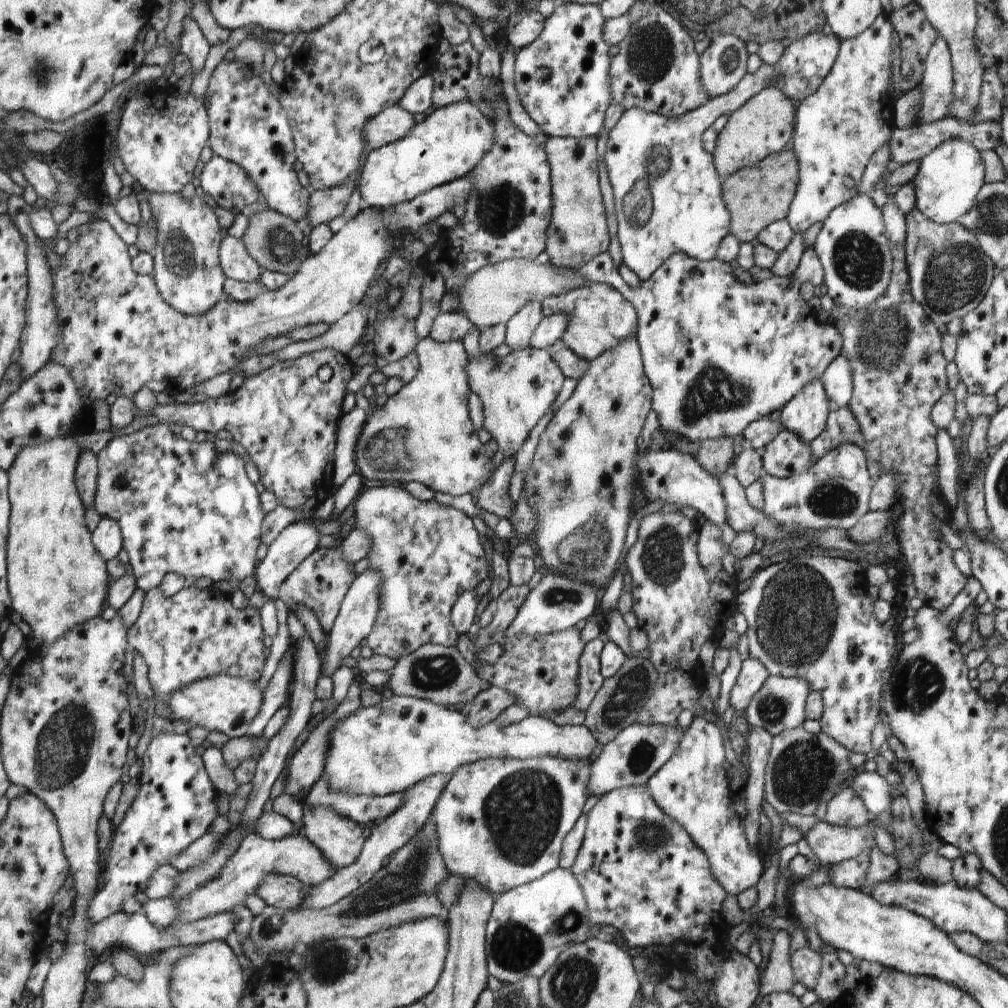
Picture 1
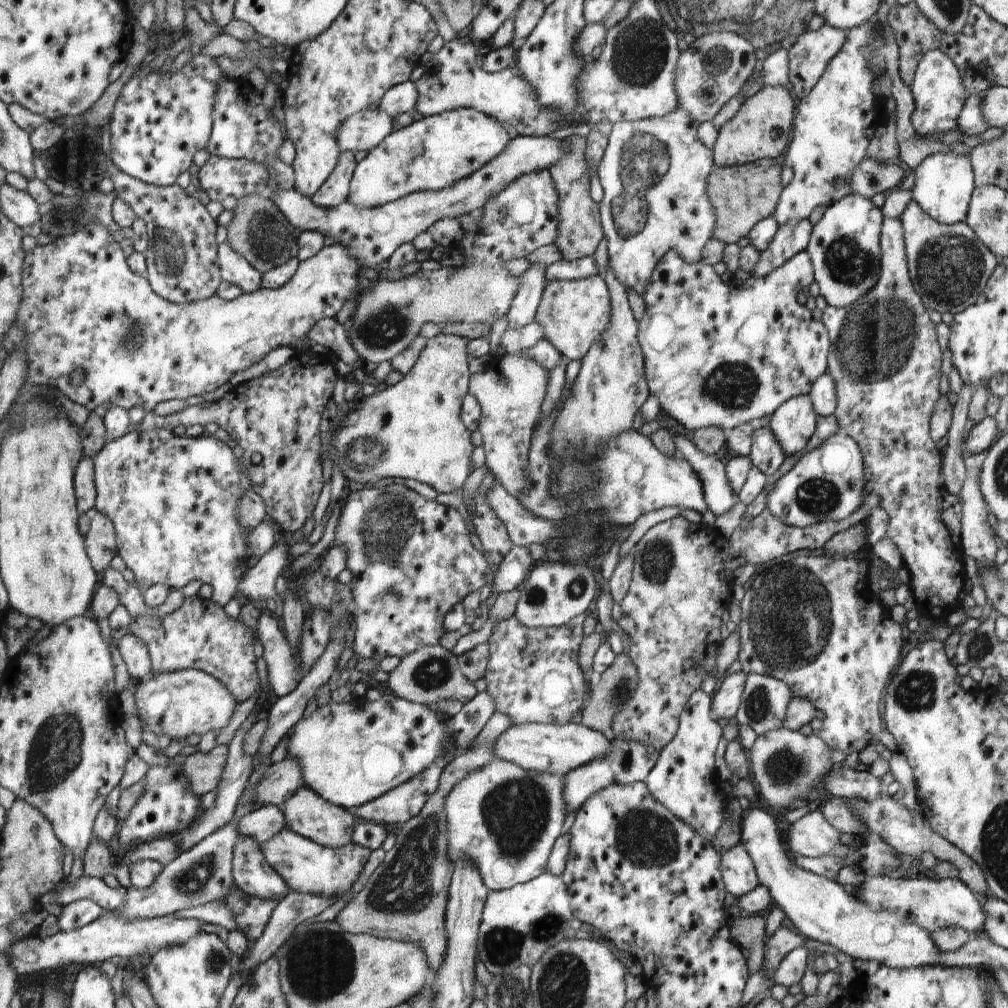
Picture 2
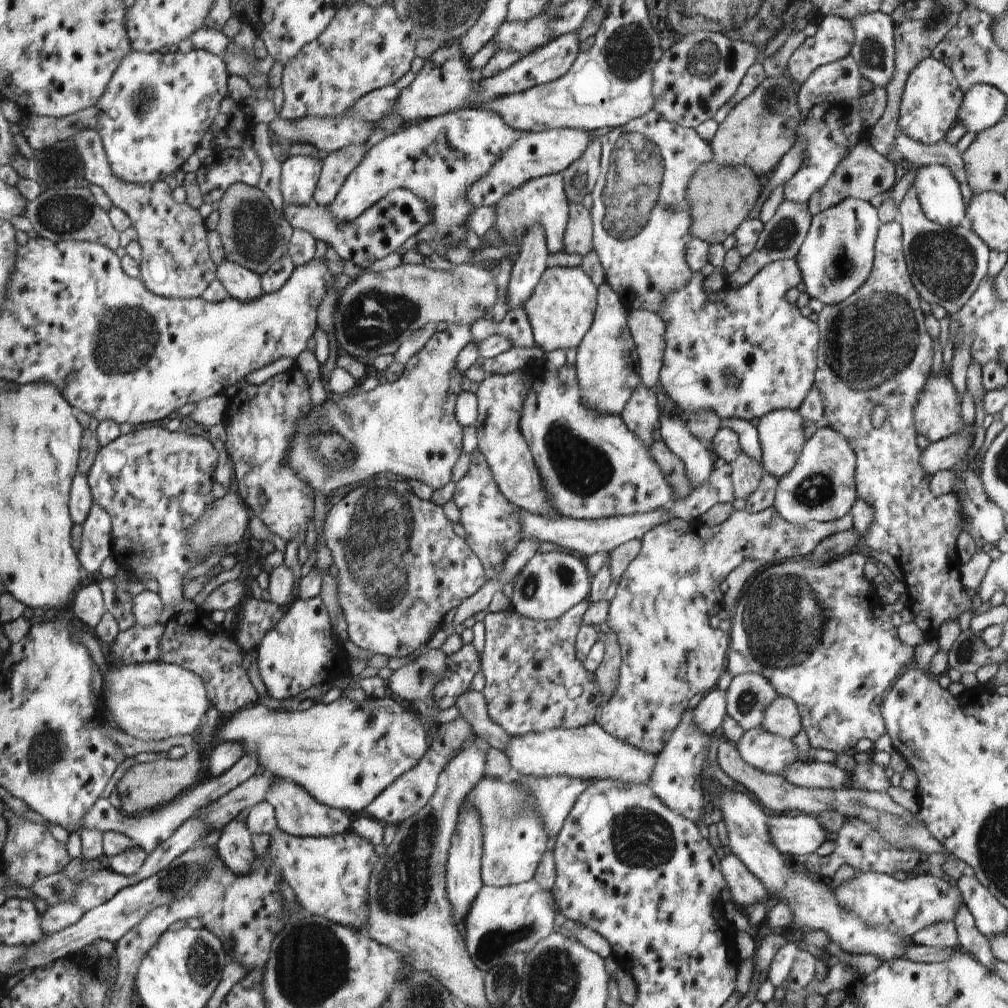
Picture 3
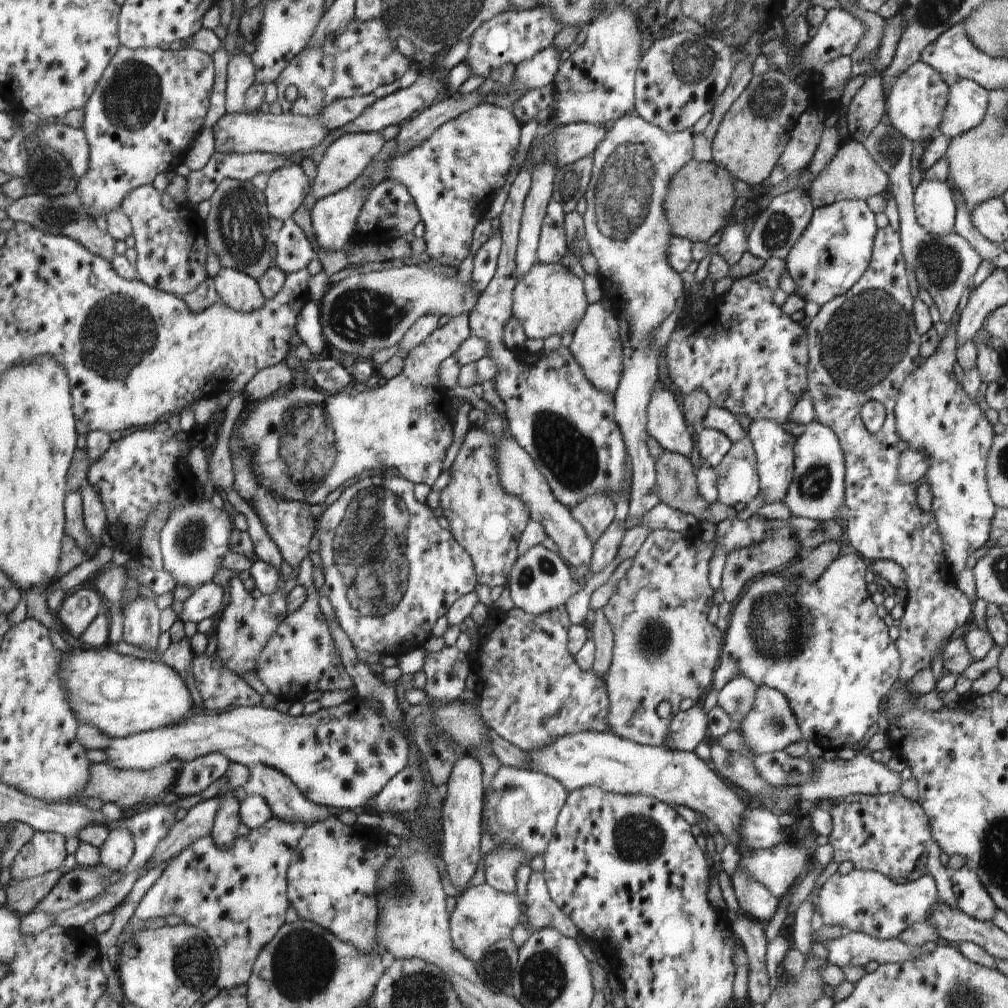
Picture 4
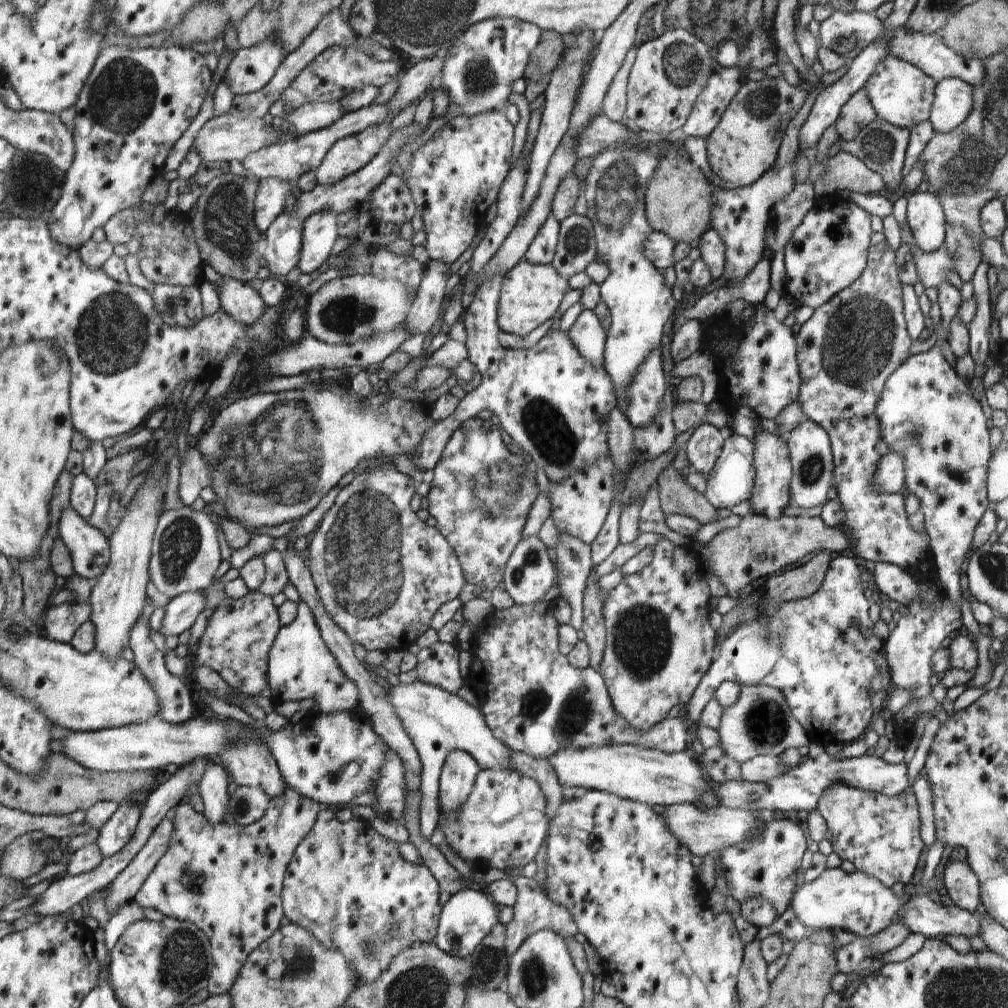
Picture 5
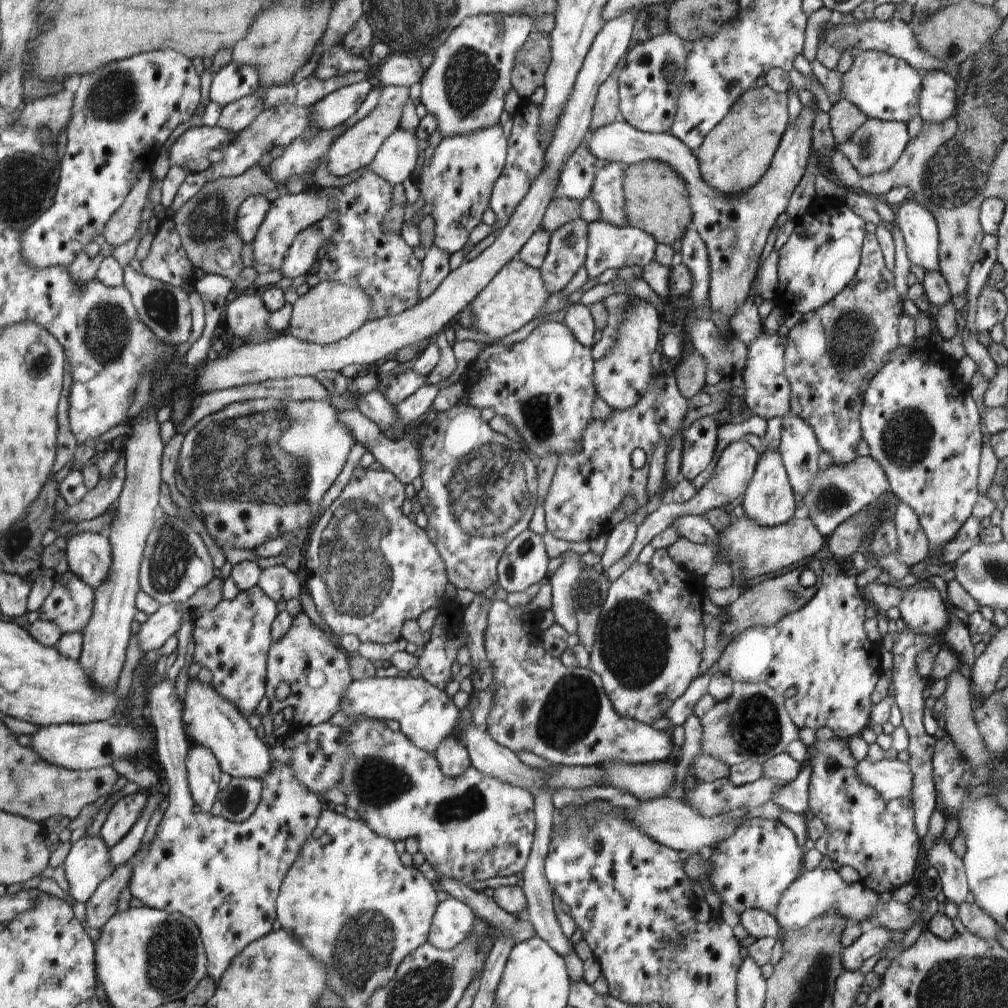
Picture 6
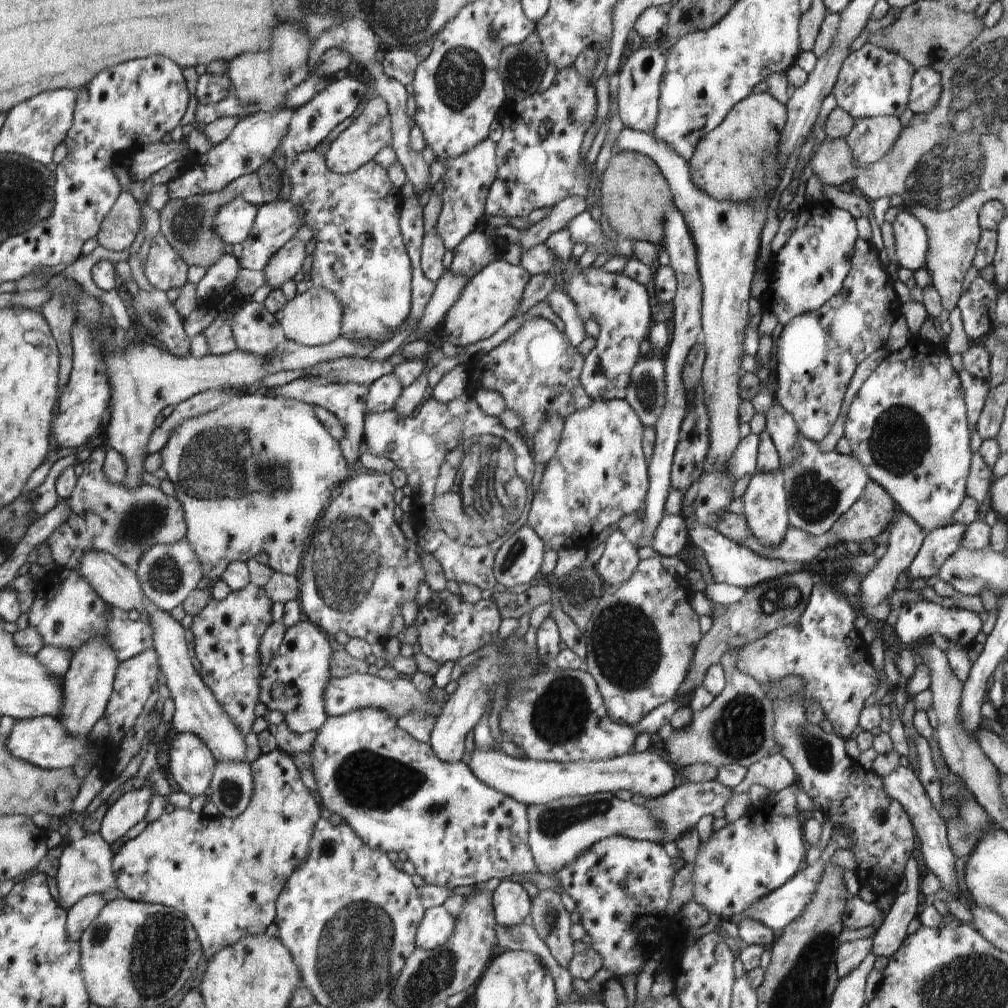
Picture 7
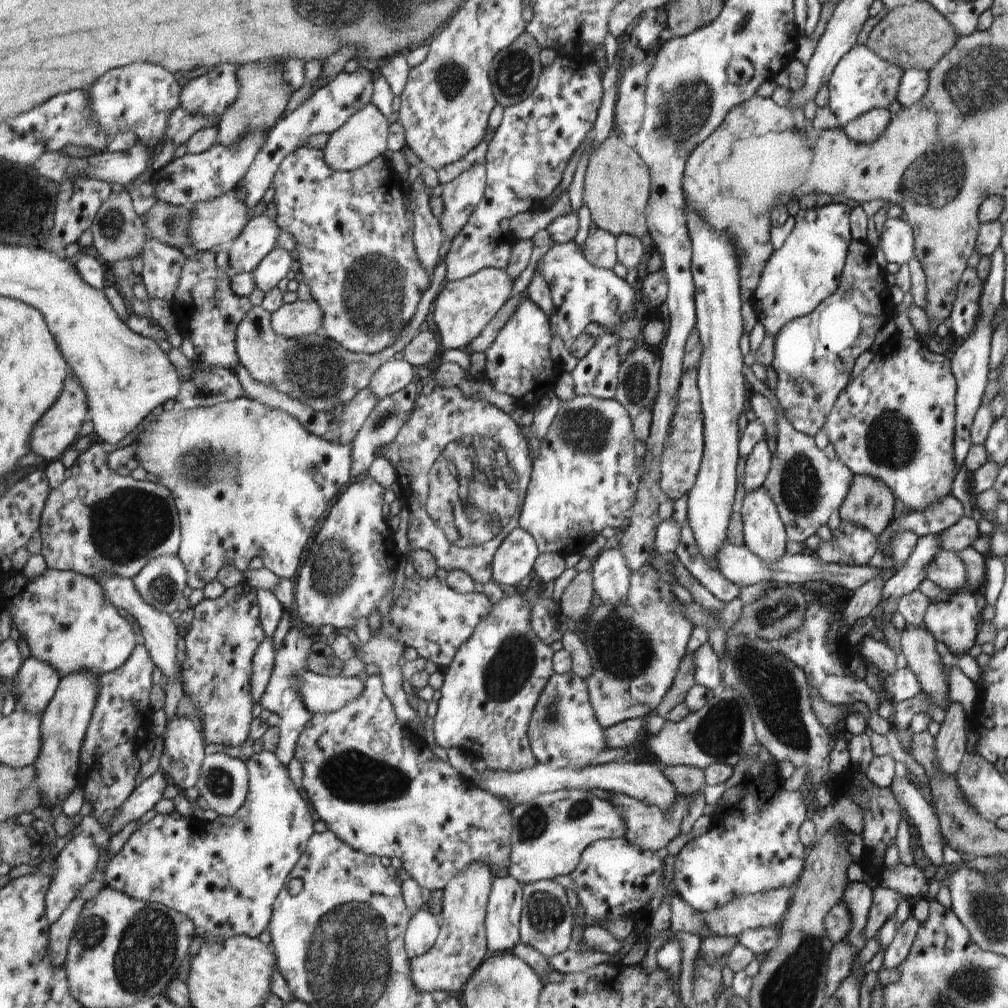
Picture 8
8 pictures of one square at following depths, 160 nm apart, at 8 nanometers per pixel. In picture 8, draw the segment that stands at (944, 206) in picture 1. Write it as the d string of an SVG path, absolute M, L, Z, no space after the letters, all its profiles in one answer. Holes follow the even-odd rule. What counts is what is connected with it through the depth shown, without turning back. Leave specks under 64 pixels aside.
M904 217L887 218L880 245L887 263L908 264L917 248L913 227Z

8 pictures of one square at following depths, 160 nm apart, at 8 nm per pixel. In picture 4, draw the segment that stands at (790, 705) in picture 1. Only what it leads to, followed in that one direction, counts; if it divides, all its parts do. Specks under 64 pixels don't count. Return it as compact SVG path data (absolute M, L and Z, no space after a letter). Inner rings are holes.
M738 676L718 692L717 706L728 714L733 724L739 725L748 716L750 708L754 706L756 690L758 686L750 678Z

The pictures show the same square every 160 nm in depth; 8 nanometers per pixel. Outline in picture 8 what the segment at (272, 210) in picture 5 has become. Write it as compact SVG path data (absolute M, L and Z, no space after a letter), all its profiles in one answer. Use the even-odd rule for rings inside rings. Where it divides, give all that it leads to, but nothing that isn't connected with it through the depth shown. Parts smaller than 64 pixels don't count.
M233 192L193 206L190 240L198 252L218 245L226 248L240 238L251 217L248 206Z

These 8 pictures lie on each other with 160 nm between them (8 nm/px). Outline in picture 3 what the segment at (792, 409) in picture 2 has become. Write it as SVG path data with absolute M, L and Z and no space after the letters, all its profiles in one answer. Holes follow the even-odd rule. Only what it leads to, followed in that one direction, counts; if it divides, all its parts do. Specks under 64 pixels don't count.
M798 410L771 411L758 422L763 471L777 480L795 468L806 444L805 421Z

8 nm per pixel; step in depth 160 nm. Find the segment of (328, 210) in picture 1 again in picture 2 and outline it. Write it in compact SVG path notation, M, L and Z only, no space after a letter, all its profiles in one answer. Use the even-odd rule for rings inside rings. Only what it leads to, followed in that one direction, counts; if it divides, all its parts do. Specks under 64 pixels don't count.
M342 151L342 154L338 156L338 164L334 168L333 174L326 180L325 184L322 184L321 189L311 197L313 204L330 210L338 207L340 202L346 202L356 166L354 154L349 151Z

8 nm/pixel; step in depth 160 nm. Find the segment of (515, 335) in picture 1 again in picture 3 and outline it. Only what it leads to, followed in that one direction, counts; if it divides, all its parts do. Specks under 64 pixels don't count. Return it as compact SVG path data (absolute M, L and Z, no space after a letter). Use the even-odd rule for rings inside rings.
M535 226L524 236L518 258L513 262L506 302L510 310L523 309L532 296L544 270L549 267L549 248L542 226Z

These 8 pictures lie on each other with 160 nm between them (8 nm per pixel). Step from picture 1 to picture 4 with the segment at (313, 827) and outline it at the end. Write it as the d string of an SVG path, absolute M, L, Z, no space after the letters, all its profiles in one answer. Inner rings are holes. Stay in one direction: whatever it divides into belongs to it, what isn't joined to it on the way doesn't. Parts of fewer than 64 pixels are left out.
M250 766L250 778L248 782L240 790L241 795L258 795L262 797L266 804L268 804L272 817L278 818L278 820L286 820L286 822L302 822L306 826L314 824L314 822L322 822L326 820L328 816L332 816L329 813L326 806L319 806L314 804L313 801L308 800L306 796L302 795L302 792L284 775L282 772L278 772L276 768L270 768L270 766Z

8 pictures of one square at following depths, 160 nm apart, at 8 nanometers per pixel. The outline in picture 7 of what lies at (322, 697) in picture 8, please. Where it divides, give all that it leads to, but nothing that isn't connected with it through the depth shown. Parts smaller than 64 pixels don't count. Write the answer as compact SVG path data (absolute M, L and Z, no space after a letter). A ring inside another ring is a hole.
M354 673L350 676L331 678L325 688L325 709L327 716L345 715L348 711L360 710L366 707L386 709L400 718L410 709L418 709L423 713L436 713L441 709L435 704L429 703L428 696L431 693L421 693L414 687L410 678L398 678L391 681L382 680L369 673Z

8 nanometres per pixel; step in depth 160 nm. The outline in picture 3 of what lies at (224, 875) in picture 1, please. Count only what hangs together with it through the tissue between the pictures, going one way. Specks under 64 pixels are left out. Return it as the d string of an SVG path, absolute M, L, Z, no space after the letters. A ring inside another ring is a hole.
M276 828L270 834L270 845L267 848L266 854L274 859L275 867L280 870L280 874L284 876L284 880L292 887L294 894L296 895L296 899L300 904L302 904L302 908L308 911L309 915L317 915L322 916L322 918L326 918L326 920L330 920L330 922L336 922L336 924L340 924L341 926L348 926L349 928L355 929L359 931L362 929L362 926L366 926L366 922L368 922L369 908L367 904L367 895L368 895L368 884L370 881L370 876L373 875L373 869L377 867L378 860L382 858L382 856L378 856L378 844L370 844L370 841L364 840L364 838L358 836L351 828L346 831L344 834L340 834L340 836L322 836L320 837L296 837L290 834L287 834L285 831L280 830L280 828Z

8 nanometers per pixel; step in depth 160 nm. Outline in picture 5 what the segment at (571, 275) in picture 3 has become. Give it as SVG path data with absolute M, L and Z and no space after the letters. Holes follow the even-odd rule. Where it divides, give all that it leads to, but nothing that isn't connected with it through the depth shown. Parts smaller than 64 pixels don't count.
M523 259L512 270L504 275L502 280L502 292L498 300L498 325L503 332L524 337L544 324L548 318L552 318L562 302L562 296L566 292L566 280L562 278L554 266L536 265Z

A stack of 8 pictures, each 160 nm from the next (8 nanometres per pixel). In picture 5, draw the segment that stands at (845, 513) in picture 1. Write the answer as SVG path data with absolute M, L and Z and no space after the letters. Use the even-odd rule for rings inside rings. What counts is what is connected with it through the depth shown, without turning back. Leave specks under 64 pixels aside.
M807 419L805 422L802 422L802 424L798 424L798 426L796 426L796 428L794 428L794 430L792 430L792 432L790 432L787 435L786 440L788 441L789 452L790 452L790 457L792 458L792 468L793 468L792 488L789 495L792 499L789 501L789 505L793 506L794 508L796 507L805 508L806 511L809 510L809 508L824 506L829 501L828 492L830 492L830 487L832 485L832 478L834 478L834 467L835 467L833 458L833 442L830 441L829 433L826 432L826 430L822 428L821 425L815 424L812 420Z

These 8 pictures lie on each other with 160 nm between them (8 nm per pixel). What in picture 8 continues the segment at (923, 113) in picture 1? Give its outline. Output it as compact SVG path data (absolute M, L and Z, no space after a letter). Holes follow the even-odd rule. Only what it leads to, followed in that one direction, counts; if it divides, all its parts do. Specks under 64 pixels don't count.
M865 45L855 46L838 62L827 84L830 100L828 107L836 114L840 127L844 128L846 124L857 120L872 108L888 110L890 105L897 101L902 74L904 74L902 68L890 64L872 49Z

